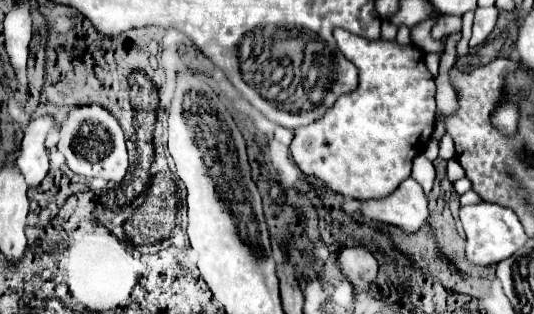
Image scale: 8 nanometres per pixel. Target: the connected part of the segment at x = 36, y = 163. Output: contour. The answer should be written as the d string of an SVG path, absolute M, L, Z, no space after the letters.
M39 117L31 121L25 131L25 139L21 141L21 155L17 157L17 167L25 175L29 187L39 187L49 171L45 137L55 125L61 125L61 121L55 117Z

